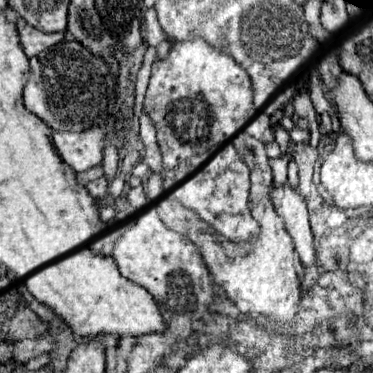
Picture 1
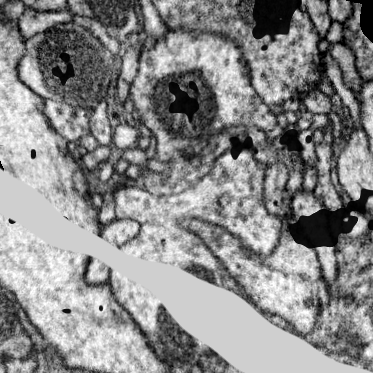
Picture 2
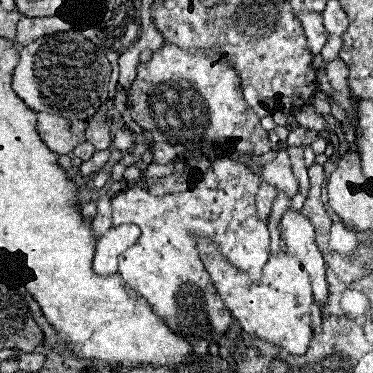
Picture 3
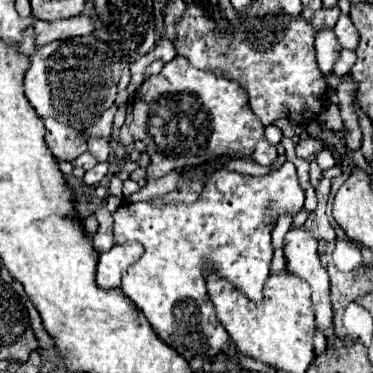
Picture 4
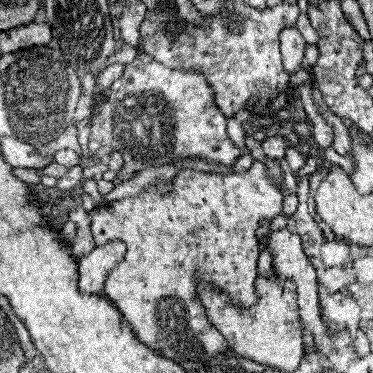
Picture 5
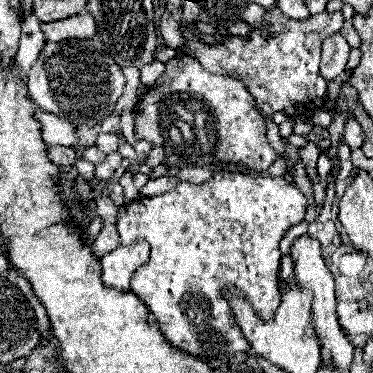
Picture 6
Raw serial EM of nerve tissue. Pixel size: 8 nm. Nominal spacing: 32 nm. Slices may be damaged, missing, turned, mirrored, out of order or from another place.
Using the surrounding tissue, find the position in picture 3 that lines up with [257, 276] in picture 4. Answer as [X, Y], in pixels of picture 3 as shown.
[257, 262]

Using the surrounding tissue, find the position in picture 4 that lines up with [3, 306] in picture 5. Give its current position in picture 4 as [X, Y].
[17, 290]

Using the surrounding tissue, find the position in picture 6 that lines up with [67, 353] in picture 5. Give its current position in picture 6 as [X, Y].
[88, 340]

